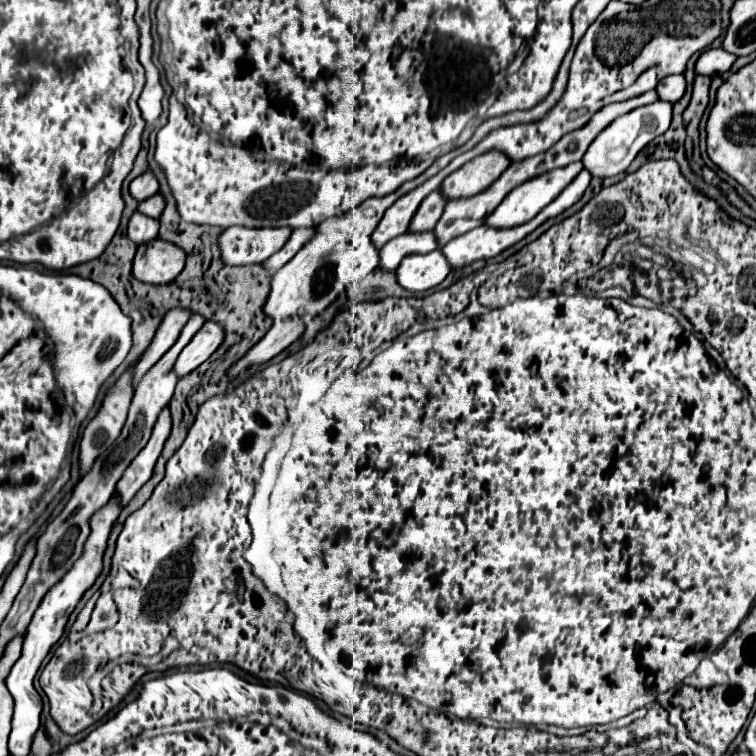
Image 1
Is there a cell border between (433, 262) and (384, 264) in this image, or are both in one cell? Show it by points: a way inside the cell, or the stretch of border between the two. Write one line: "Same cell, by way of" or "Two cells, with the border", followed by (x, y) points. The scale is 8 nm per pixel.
Two cells, with the border (395, 272), (397, 271), (399, 264), (402, 264), (402, 261), (406, 259), (407, 256), (428, 254), (429, 252), (434, 252), (436, 249), (438, 249)

